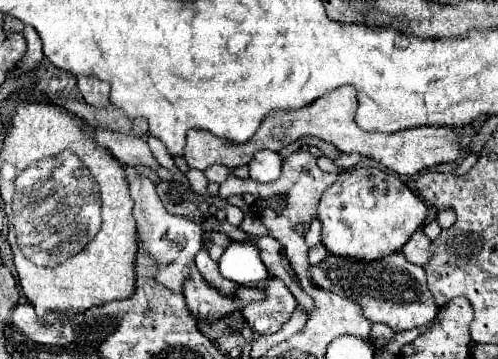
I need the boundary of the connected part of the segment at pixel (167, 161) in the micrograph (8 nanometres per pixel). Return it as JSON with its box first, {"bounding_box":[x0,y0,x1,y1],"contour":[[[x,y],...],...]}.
{"bounding_box":[147,136,179,173],"contour":[[[150,136],[147,139],[150,150],[154,157],[157,159],[158,163],[167,168],[172,173],[177,172],[179,169],[174,164],[174,159],[169,154],[166,146],[162,144],[163,142],[156,137]]]}

